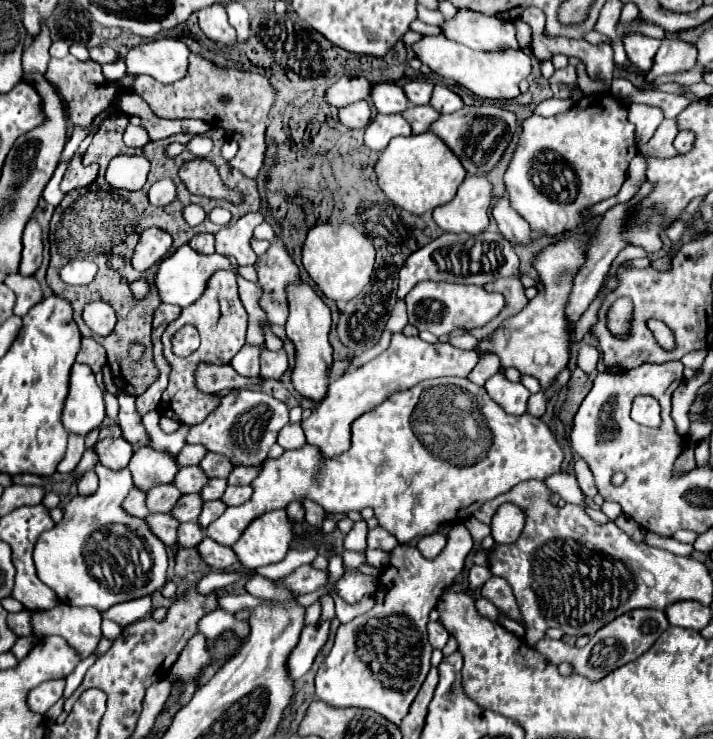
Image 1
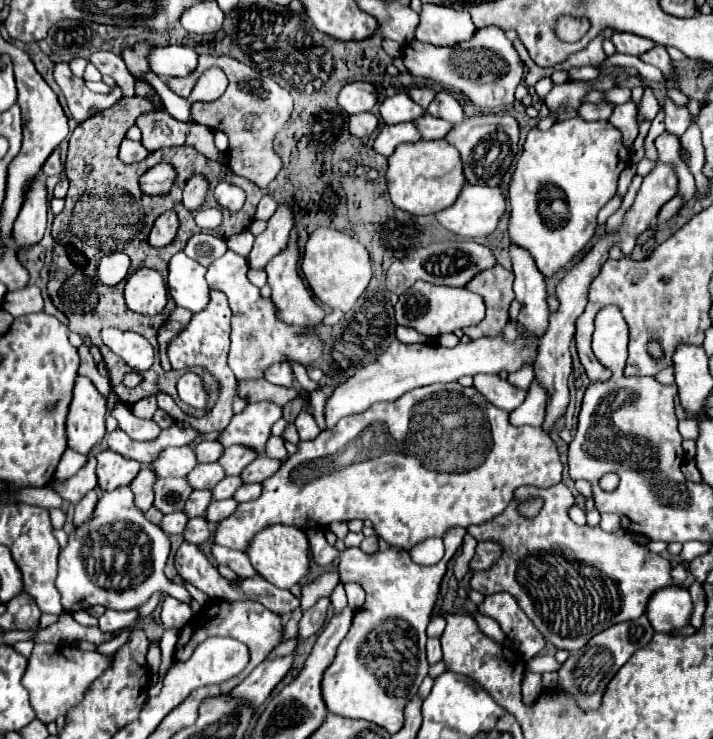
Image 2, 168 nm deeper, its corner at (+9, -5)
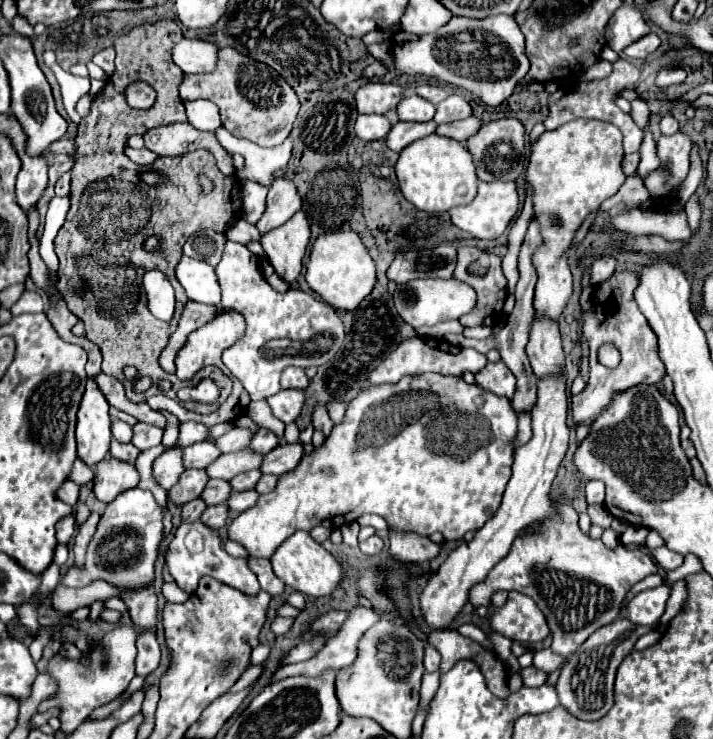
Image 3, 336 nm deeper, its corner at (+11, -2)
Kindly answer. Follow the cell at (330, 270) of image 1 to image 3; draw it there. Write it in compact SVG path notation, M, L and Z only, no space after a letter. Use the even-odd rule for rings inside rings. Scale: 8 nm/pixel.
M327 232L321 234L309 254L307 260L307 272L305 280L327 304L339 308L339 310L355 310L373 290L377 282L375 264L363 246L357 232Z

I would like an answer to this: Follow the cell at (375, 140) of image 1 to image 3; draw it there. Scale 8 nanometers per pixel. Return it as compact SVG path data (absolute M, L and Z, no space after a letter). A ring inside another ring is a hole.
M397 122L389 136L387 136L387 146L395 152L401 152L405 146L409 146L411 142L425 138L429 134L433 134L437 128L437 124L431 122L421 122L421 124L413 124L413 122Z

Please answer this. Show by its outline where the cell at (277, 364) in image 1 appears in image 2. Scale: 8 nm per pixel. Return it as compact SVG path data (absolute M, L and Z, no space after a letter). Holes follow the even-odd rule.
M273 363L265 369L265 379L273 385L283 385L283 387L293 387L293 371L287 363Z

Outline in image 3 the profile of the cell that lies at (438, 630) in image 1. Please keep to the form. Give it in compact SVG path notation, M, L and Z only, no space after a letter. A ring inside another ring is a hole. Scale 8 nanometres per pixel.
M427 646L425 648L425 658L423 658L423 666L425 666L425 670L427 672L437 672L439 670L439 652L435 650L435 648L431 648L431 646Z

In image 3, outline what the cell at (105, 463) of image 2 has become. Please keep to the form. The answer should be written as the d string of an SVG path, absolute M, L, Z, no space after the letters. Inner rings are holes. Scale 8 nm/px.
M105 458L101 464L95 466L95 480L93 480L93 492L97 500L109 504L113 502L121 492L135 488L139 484L139 472L133 464L121 464L121 460Z

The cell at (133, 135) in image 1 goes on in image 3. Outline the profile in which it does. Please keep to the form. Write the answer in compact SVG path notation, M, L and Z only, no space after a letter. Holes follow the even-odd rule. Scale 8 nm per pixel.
M127 148L127 152L125 152L135 164L139 164L139 166L151 166L159 156L157 154L153 154L153 152L149 152L147 148L143 148L143 150L133 150L133 148Z

